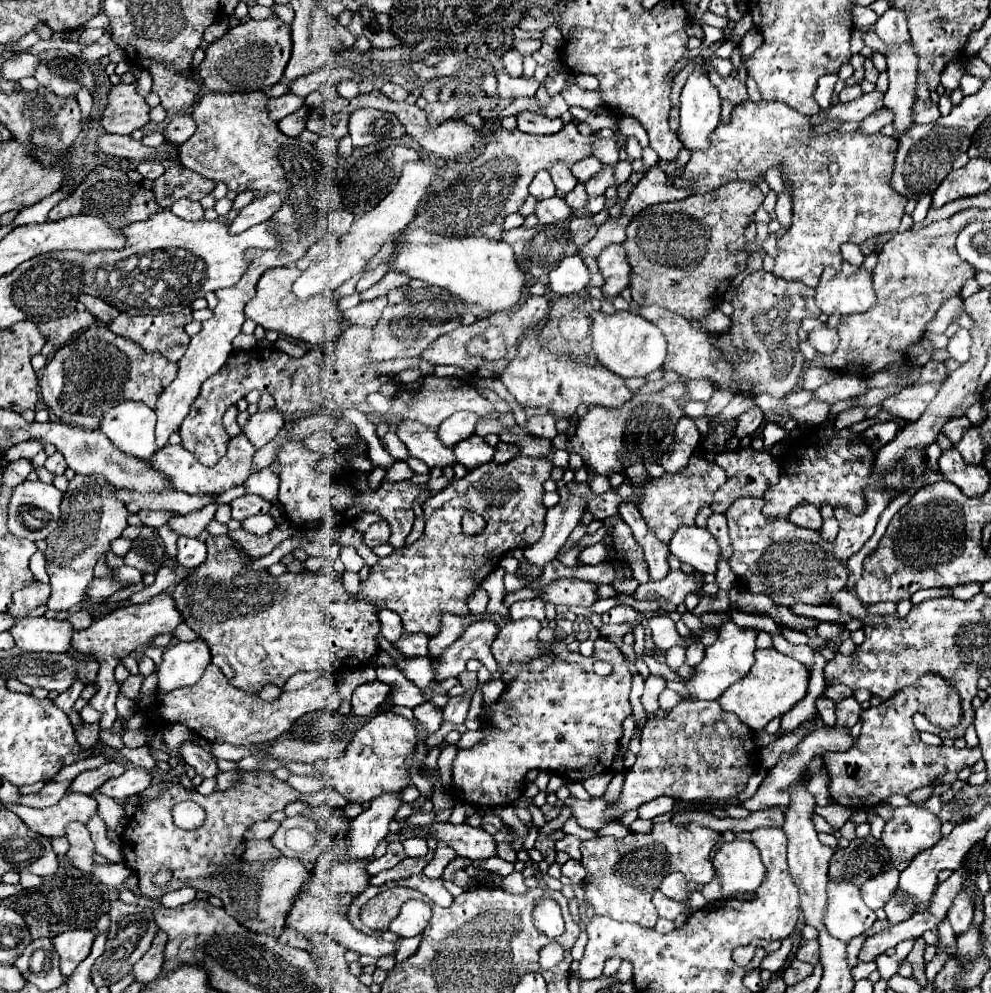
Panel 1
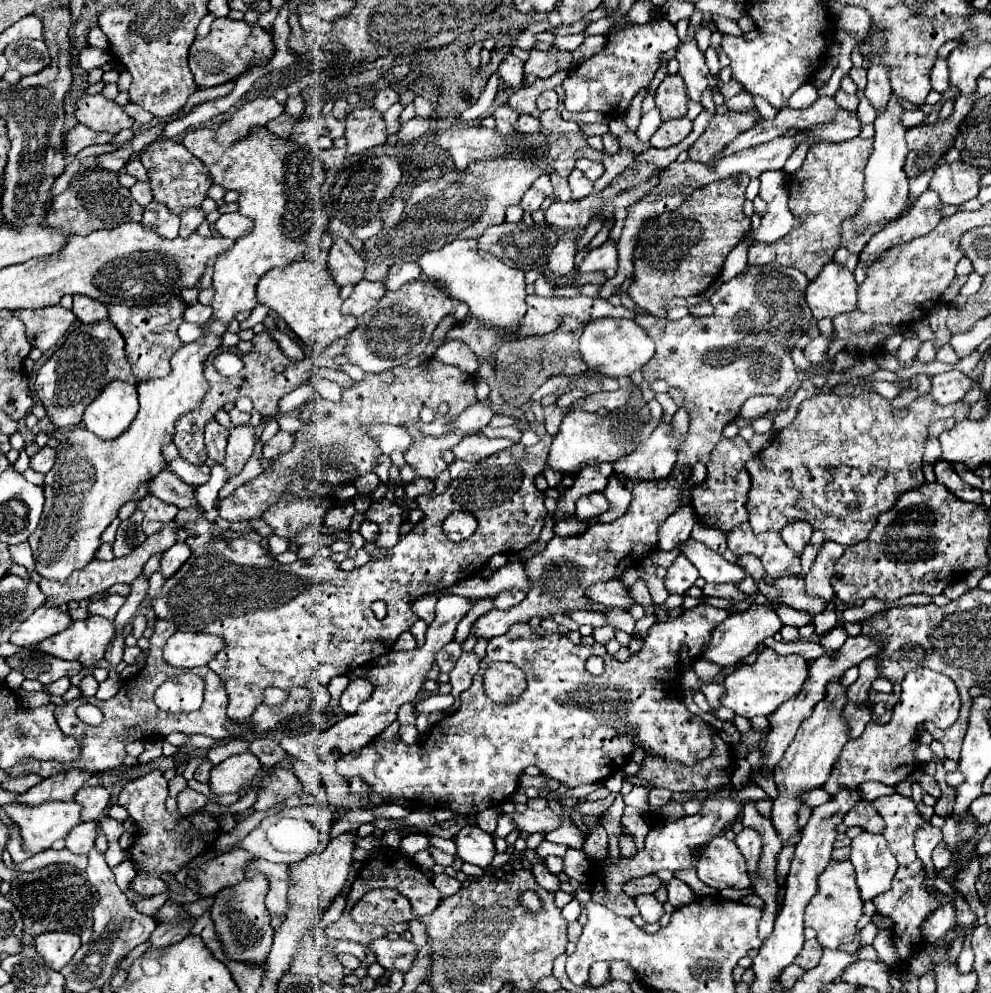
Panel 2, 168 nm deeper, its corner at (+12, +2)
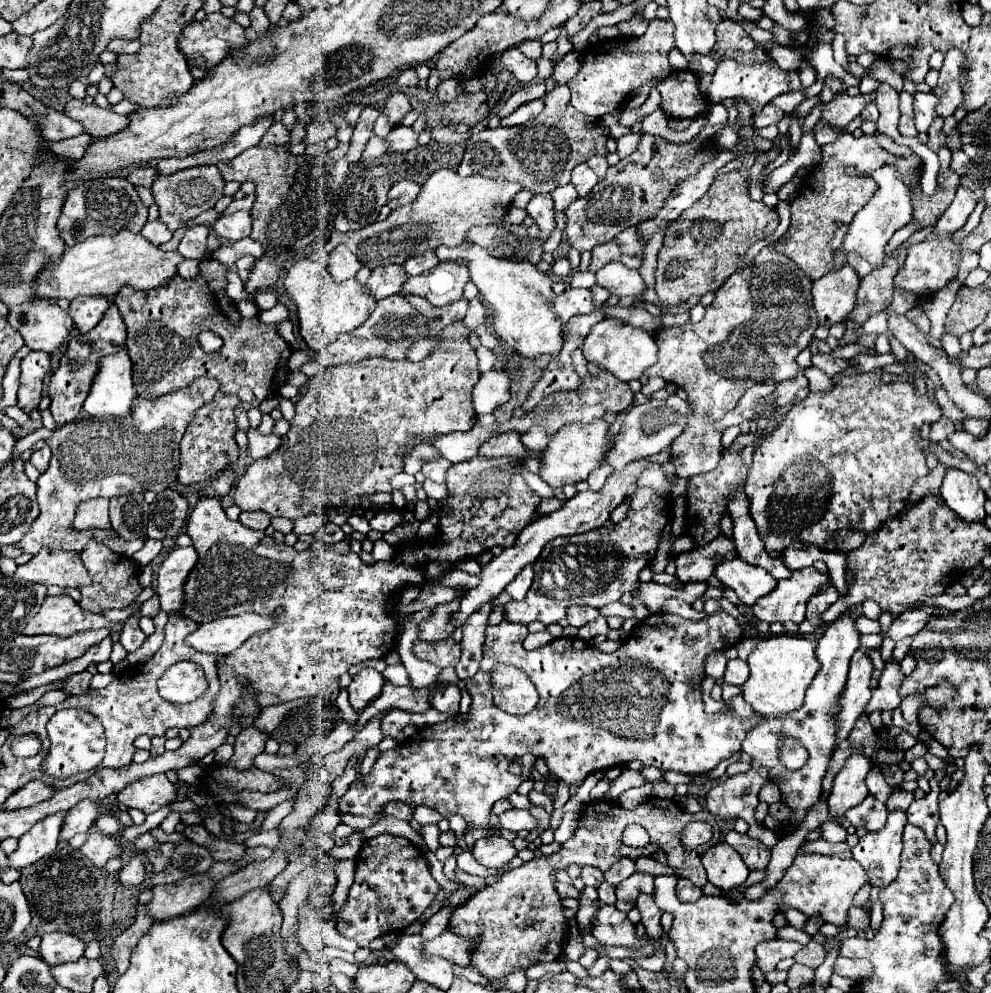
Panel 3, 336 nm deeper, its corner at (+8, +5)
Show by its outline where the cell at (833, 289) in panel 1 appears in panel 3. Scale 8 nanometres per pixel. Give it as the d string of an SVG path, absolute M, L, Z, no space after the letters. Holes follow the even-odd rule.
M842 264L842 268L832 270L814 282L812 302L820 326L832 326L846 320L856 306L858 282L858 274L848 264Z

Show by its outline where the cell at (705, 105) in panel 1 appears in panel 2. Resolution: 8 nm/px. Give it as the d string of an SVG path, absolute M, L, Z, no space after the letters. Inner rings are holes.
M686 37L676 51L676 59L680 63L680 75L688 87L688 99L700 101L704 89L708 89L708 67L704 61L704 53L698 49L696 39Z

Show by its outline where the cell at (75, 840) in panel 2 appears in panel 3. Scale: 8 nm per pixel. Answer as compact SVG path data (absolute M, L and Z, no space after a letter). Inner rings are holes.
M98 830L88 834L88 840L80 846L80 852L100 868L104 868L104 864L112 856L120 856L122 854L120 844L112 836L106 836L106 834L98 832Z

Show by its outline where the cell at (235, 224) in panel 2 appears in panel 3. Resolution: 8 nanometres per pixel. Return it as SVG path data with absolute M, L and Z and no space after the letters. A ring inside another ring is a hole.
M234 212L230 216L220 216L214 224L212 224L212 230L224 238L224 240L230 240L230 242L236 242L236 240L242 240L246 236L250 236L252 232L252 218L250 218L250 212Z

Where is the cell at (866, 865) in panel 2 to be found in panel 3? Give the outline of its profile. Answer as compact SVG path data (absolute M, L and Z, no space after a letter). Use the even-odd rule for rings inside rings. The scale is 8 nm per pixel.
M890 812L890 818L882 830L868 832L852 848L852 856L862 864L870 878L870 886L884 888L896 878L900 870L904 824L904 812Z

